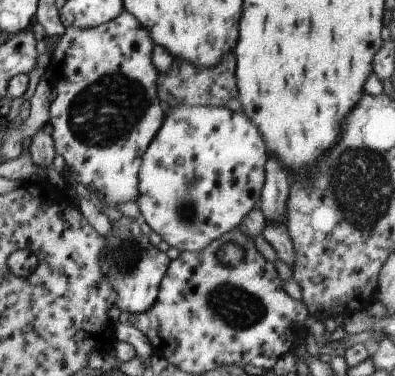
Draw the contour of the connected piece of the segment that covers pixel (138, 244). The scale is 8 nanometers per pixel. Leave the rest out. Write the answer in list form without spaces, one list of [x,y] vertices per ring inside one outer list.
[[[123,217],[111,225],[111,233],[106,237],[104,257],[99,262],[102,273],[117,291],[118,299],[114,306],[128,310],[130,314],[141,314],[153,306],[170,259],[166,252],[160,252],[149,241],[149,237],[141,231],[139,222]]]

